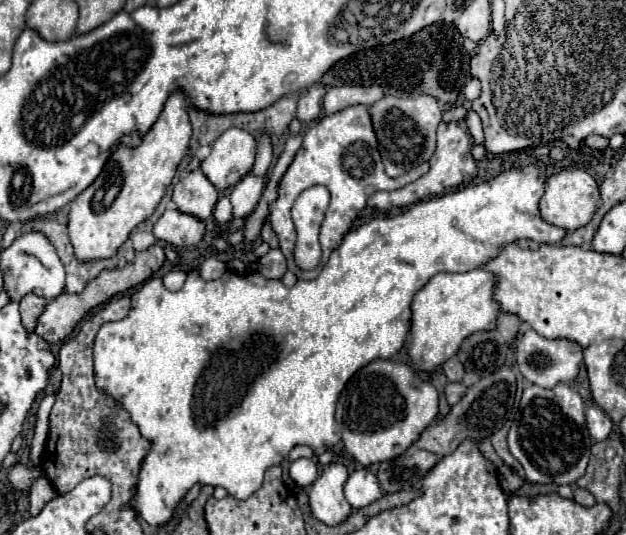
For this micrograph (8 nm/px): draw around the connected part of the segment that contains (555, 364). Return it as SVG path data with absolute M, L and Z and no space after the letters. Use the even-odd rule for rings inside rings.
M529 329L527 333L523 333L519 337L515 355L517 355L517 365L519 365L521 375L529 383L539 385L543 389L553 389L557 383L575 381L579 375L579 367L583 363L583 349L577 343L573 343L569 339L547 339L547 337L541 337L539 333L535 333L533 329Z

